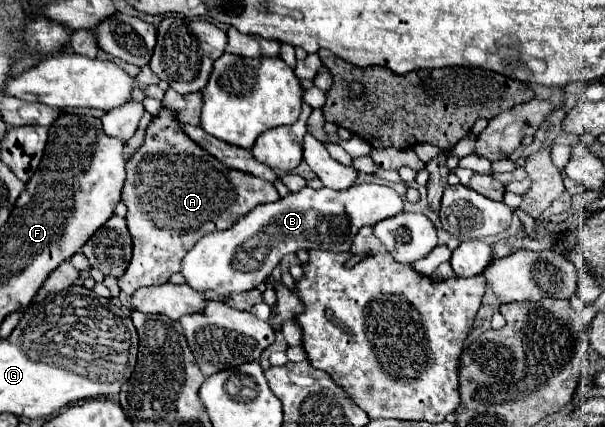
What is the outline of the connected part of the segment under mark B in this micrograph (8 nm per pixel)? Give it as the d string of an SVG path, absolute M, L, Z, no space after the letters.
M353 184L347 190L303 188L289 192L271 204L259 204L241 216L231 228L203 236L183 260L183 276L193 290L213 290L219 296L253 290L261 284L285 254L301 248L345 252L363 226L373 226L403 212L403 198L389 186Z

